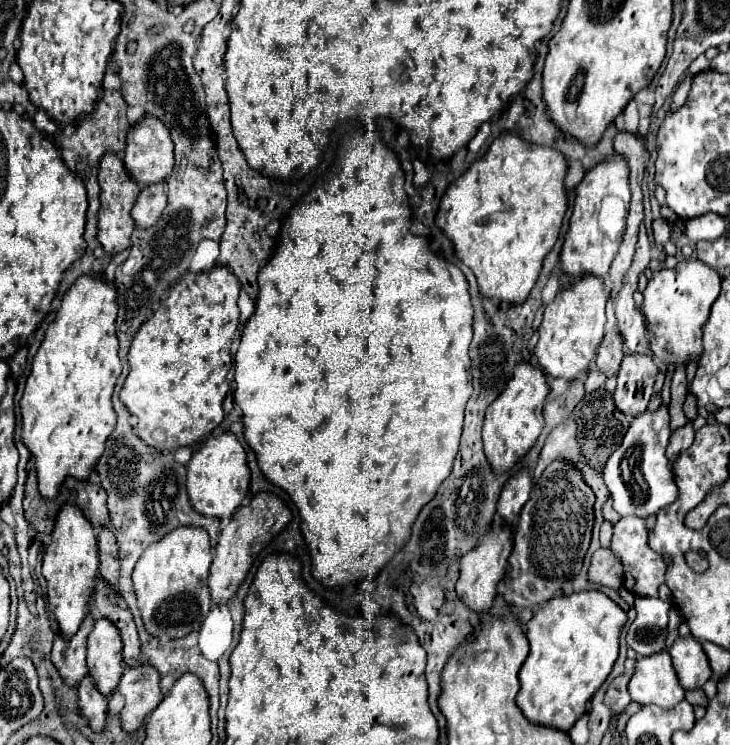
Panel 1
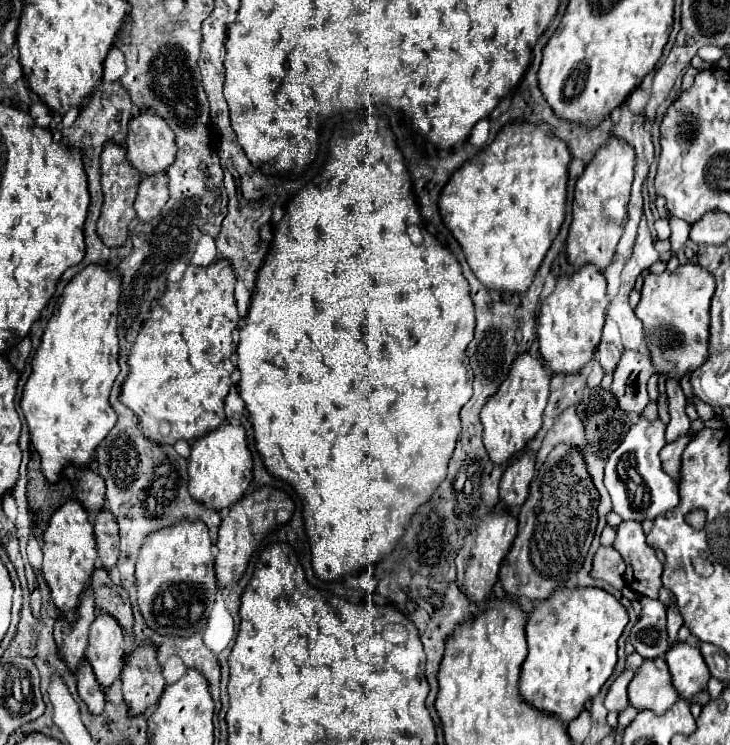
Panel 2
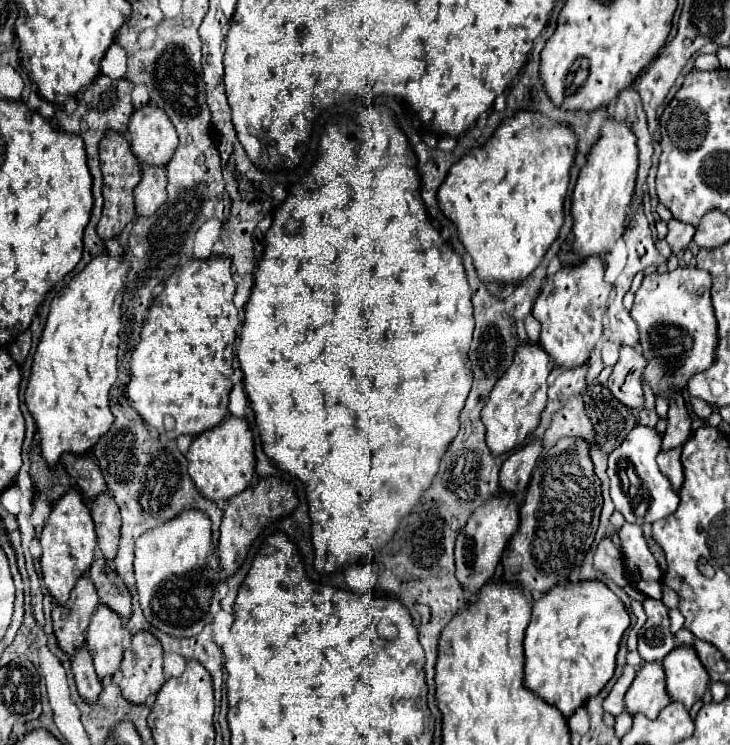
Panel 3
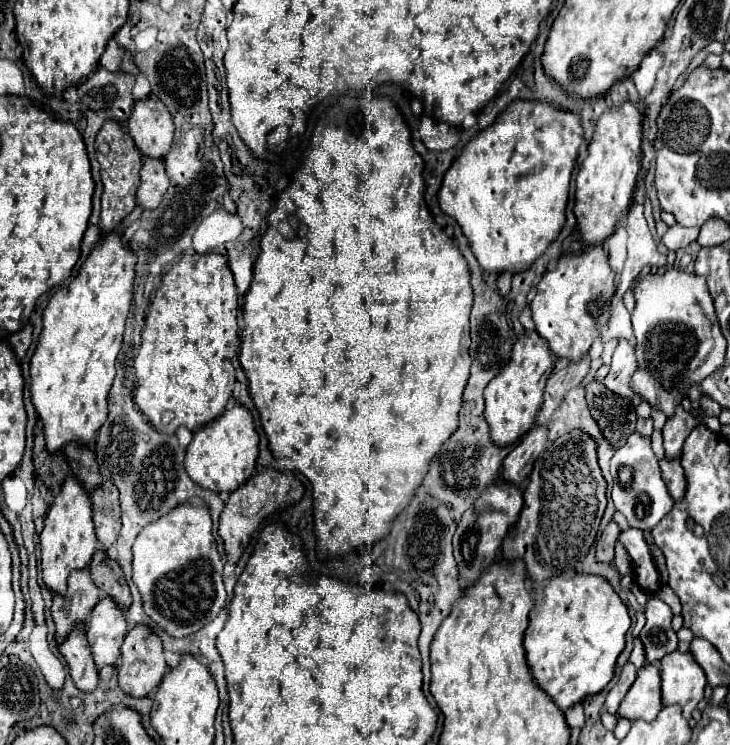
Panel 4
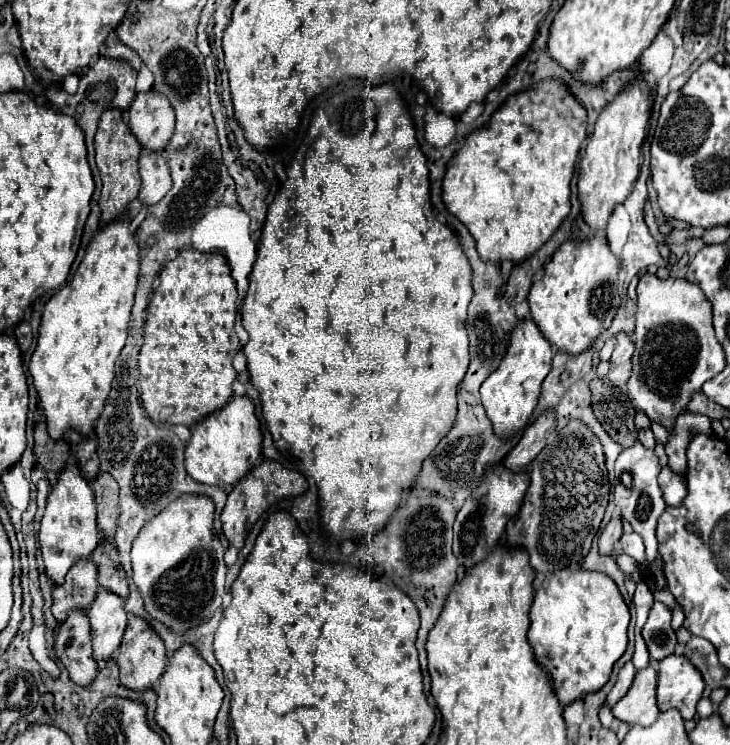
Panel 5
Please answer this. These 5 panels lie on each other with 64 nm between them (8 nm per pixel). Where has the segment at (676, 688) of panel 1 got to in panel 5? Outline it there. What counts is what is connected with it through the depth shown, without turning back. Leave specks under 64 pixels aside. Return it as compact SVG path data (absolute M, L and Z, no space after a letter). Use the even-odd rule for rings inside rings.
M652 666L636 672L634 684L626 696L612 706L612 714L630 726L654 724L660 710L656 706L656 670Z

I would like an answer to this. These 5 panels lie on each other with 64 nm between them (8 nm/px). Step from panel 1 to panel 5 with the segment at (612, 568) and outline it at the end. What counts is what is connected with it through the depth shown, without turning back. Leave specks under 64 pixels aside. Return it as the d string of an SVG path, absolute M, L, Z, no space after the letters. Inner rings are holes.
M614 514L612 520L608 522L608 526L600 534L600 540L598 540L600 552L602 554L612 554L614 548L616 548L616 542L620 540L620 536L622 536L622 516Z

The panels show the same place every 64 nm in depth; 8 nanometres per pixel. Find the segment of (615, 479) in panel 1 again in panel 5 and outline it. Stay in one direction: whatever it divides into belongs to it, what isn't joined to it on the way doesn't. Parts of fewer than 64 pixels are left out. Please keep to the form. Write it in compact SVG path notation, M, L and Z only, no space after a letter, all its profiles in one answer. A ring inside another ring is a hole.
M640 442L624 448L624 452L616 460L616 474L618 482L614 486L614 502L616 508L622 512L622 516L632 524L634 532L642 536L646 544L646 562L651 563L658 558L658 540L656 540L656 522L660 514L664 512L666 504L662 500L662 492L658 488L658 474L660 474L660 464L658 458L652 450L646 450Z

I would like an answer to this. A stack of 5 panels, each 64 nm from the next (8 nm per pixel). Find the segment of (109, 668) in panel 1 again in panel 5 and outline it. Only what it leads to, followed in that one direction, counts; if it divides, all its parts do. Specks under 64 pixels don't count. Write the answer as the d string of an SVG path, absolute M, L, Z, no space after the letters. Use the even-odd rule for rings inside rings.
M100 588L90 610L88 610L90 626L92 626L92 646L94 658L106 660L116 654L120 640L124 636L128 614L124 610L124 600L118 594Z

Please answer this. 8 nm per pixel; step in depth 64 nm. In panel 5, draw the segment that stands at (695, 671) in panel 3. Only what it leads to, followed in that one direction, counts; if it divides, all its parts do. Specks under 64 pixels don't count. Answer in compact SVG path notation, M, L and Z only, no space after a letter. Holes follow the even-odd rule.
M672 654L660 662L656 690L660 712L676 708L684 720L692 720L696 704L702 698L702 690L702 674L684 656Z

